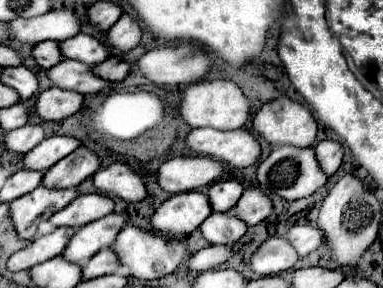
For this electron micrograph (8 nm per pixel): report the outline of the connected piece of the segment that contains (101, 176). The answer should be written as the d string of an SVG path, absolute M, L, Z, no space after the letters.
M114 162L108 168L98 170L92 176L92 184L102 194L116 194L126 202L140 202L146 198L146 188L138 174L134 174L126 164Z

